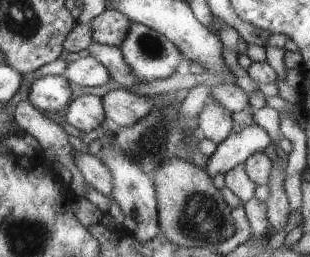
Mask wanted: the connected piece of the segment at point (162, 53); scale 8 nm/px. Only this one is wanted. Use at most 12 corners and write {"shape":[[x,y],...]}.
{"shape":[[132,22],[120,46],[140,82],[177,71],[183,59],[162,33]]}

